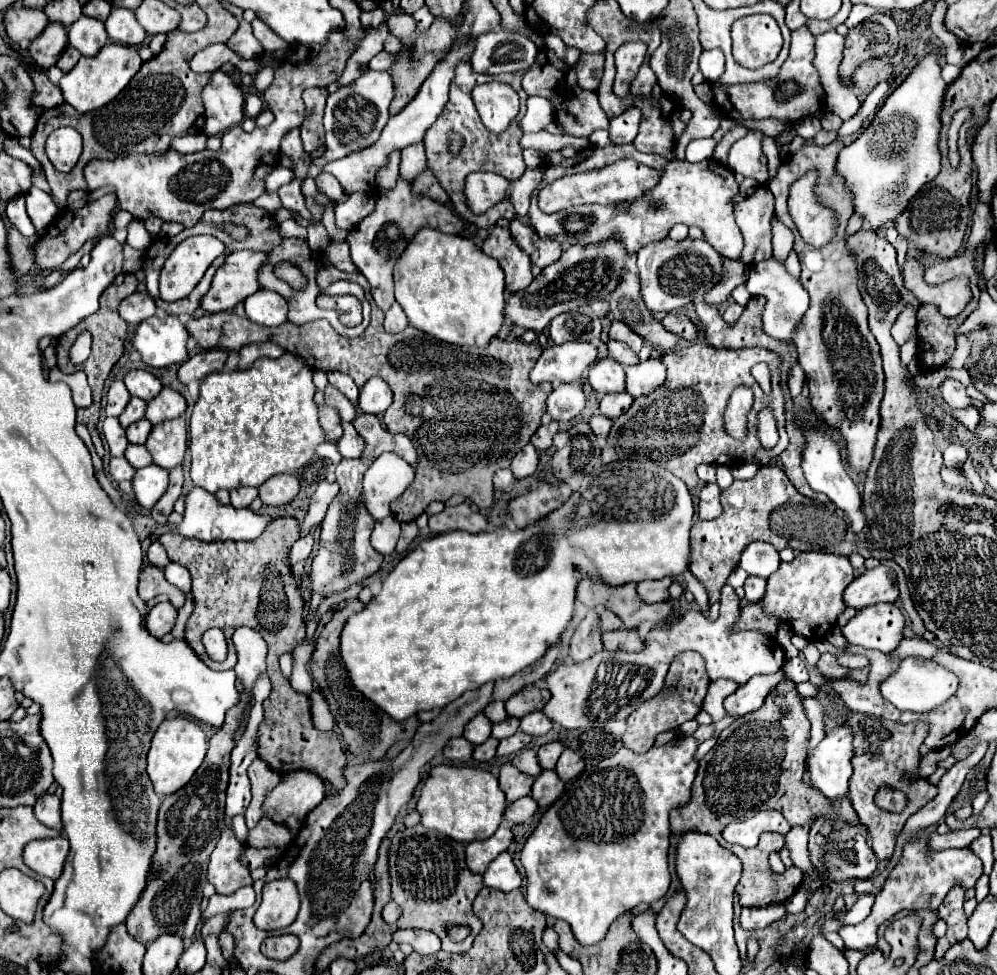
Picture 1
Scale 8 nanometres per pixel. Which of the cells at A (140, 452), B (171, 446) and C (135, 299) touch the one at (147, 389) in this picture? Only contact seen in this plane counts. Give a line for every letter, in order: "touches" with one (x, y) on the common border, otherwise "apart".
A: apart
B: apart
C: apart

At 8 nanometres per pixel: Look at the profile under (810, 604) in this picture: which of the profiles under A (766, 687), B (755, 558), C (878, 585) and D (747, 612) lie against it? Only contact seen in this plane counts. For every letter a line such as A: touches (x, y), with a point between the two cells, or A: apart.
A: apart
B: touches (774, 571)
C: touches (845, 588)
D: touches (766, 614)

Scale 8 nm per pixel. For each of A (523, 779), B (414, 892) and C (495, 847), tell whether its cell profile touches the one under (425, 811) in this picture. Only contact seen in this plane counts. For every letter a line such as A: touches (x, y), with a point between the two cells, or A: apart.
A: touches (501, 790)
B: touches (442, 834)
C: touches (483, 839)

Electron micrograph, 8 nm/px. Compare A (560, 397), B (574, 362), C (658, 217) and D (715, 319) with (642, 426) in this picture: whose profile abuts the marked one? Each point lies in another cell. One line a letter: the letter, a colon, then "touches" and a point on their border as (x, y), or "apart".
A: apart
B: apart
C: apart
D: touches (746, 346)

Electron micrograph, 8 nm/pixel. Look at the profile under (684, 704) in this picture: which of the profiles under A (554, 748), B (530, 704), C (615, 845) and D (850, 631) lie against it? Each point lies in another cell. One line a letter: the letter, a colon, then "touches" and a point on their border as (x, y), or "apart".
A: apart
B: apart
C: touches (647, 750)
D: apart

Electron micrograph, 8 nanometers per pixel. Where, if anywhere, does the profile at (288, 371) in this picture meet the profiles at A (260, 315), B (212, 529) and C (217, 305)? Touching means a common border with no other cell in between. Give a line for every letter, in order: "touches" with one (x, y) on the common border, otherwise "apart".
A: apart
B: touches (206, 490)
C: apart

